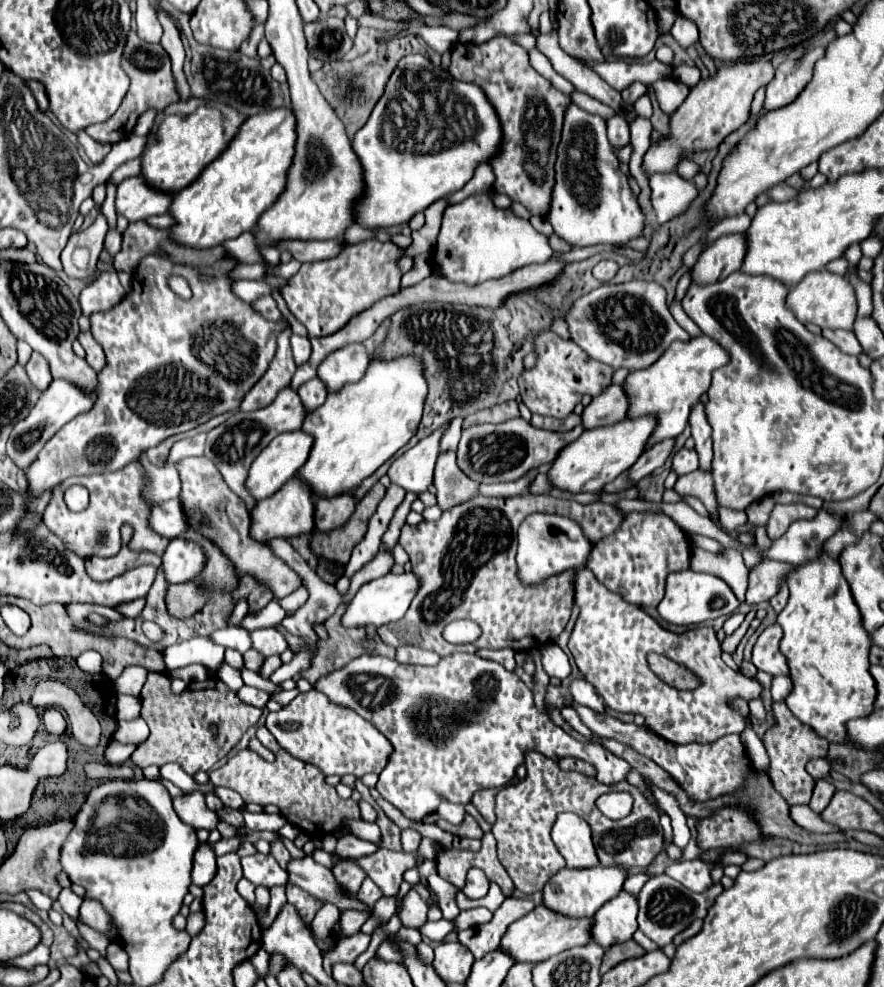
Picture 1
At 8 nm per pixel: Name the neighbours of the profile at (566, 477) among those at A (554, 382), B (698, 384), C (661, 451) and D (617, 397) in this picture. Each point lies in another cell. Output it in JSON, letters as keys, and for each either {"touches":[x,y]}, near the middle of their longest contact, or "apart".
{"A":"apart","B":{"touches":[655,426]},"C":{"touches":[637,458]},"D":{"touches":[605,425]}}

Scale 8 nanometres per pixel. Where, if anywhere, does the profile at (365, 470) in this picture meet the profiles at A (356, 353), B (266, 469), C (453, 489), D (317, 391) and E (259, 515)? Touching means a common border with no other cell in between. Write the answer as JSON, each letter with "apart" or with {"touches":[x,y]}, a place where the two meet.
{"A":{"touches":[353,382]},"B":{"touches":[310,448]},"C":"apart","D":{"touches":[320,405]},"E":{"touches":[308,484]}}

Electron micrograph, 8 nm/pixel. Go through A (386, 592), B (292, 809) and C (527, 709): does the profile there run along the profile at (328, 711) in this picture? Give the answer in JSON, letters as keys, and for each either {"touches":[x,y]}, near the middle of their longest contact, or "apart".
{"A":"apart","B":{"touches":[293,755]},"C":{"touches":[361,717]}}

